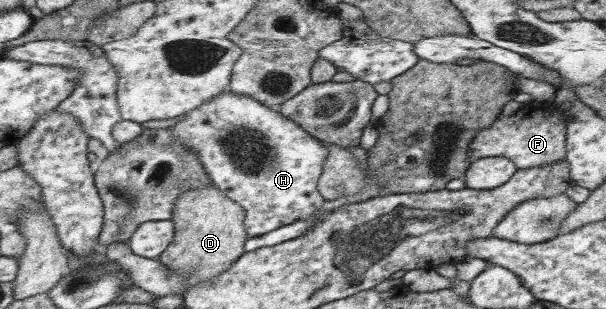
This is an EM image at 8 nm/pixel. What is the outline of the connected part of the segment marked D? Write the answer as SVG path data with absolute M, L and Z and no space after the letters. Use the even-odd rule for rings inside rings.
M211 186L186 191L176 202L175 216L170 219L174 224L175 235L167 251L156 259L173 270L186 273L188 286L219 277L239 256L246 252L247 232L244 226L243 207L227 198L222 190Z

